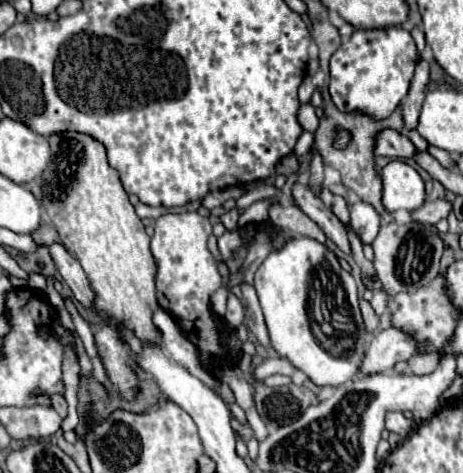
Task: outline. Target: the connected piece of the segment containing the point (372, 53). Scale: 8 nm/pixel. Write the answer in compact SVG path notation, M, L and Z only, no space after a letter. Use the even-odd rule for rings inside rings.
M359 28L331 57L329 93L341 113L365 113L375 121L389 117L401 99L407 97L417 65L417 47L409 31Z

